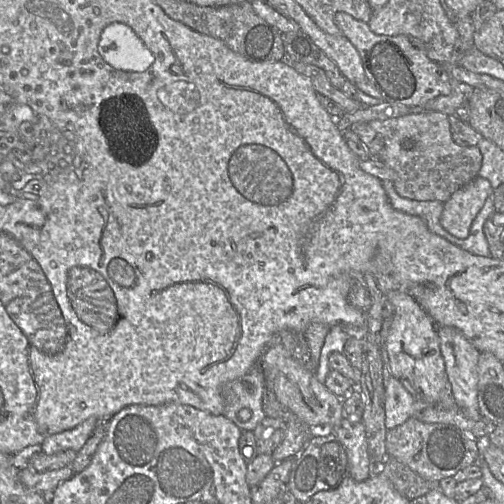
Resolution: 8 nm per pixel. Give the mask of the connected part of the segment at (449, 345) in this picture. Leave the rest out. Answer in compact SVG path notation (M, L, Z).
M437 326L452 395L463 414L470 419L482 418L478 406L478 359L480 352L461 331L450 326Z

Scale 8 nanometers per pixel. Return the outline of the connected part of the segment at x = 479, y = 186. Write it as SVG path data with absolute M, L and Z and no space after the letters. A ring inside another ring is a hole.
M477 176L471 182L455 191L444 202L440 217L441 226L457 238L466 238L469 235L473 220L492 192L490 182Z

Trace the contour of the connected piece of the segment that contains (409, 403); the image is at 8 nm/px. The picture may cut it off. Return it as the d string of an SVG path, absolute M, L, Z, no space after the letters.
M390 376L385 387L385 426L390 430L412 417L415 398L402 383Z

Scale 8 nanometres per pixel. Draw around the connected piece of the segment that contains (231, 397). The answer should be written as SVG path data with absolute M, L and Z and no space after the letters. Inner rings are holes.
M259 364L252 367L242 378L225 384L222 397L225 402L223 415L233 421L240 430L253 431L256 425L265 417L262 408L262 396L265 390L265 378ZM242 408L251 410L249 420L241 421L238 412Z

